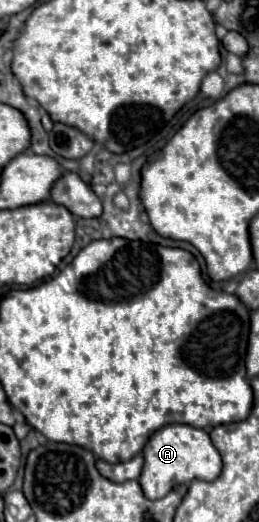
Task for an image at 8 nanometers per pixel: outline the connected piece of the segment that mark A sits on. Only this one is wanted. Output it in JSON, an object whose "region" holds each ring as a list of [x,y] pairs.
{"region":[[[166,425],[152,433],[148,443],[144,445],[144,469],[138,479],[146,499],[160,499],[176,485],[190,483],[192,479],[214,481],[222,471],[222,457],[218,449],[212,445],[210,435],[204,429],[196,429],[190,425]]]}

